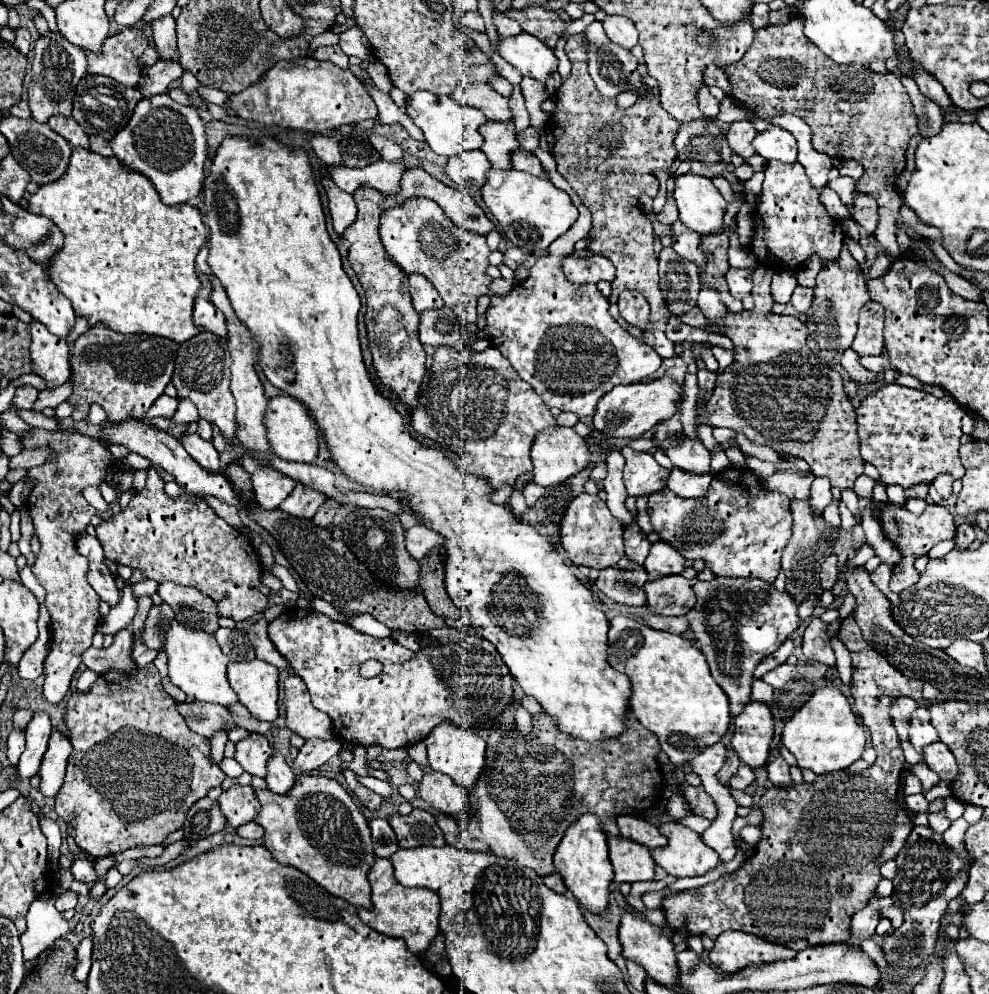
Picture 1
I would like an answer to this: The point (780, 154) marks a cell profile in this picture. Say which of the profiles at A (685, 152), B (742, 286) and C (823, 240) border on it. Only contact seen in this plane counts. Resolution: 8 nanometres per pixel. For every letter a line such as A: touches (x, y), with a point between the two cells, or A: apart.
A: apart
B: apart
C: touches (782, 161)

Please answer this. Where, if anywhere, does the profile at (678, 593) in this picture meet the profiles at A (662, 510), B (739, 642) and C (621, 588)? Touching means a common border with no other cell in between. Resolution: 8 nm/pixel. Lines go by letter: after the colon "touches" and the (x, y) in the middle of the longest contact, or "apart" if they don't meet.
A: apart
B: touches (695, 599)
C: touches (645, 591)

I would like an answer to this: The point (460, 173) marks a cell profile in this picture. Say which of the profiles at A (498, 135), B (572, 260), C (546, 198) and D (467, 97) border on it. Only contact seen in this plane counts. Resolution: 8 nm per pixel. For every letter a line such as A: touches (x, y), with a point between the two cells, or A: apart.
A: touches (486, 157)
B: apart
C: touches (486, 179)
D: apart

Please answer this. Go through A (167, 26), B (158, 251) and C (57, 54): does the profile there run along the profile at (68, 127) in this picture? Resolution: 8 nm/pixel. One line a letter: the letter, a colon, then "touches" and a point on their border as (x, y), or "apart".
A: apart
B: touches (81, 147)
C: touches (58, 114)

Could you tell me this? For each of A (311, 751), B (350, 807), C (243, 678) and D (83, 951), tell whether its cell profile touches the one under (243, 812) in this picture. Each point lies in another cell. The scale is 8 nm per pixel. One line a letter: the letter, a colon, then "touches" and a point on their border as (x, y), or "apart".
A: apart
B: touches (259, 804)
C: apart
D: apart

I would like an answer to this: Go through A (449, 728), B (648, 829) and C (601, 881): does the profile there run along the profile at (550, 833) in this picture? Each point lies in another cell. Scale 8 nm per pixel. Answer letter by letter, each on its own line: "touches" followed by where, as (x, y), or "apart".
A: touches (483, 768)
B: touches (618, 816)
C: touches (569, 825)

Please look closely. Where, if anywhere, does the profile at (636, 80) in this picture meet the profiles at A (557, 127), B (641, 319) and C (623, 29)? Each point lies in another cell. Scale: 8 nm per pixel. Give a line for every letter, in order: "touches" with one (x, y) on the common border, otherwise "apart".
A: touches (590, 74)
B: apart
C: touches (611, 39)

